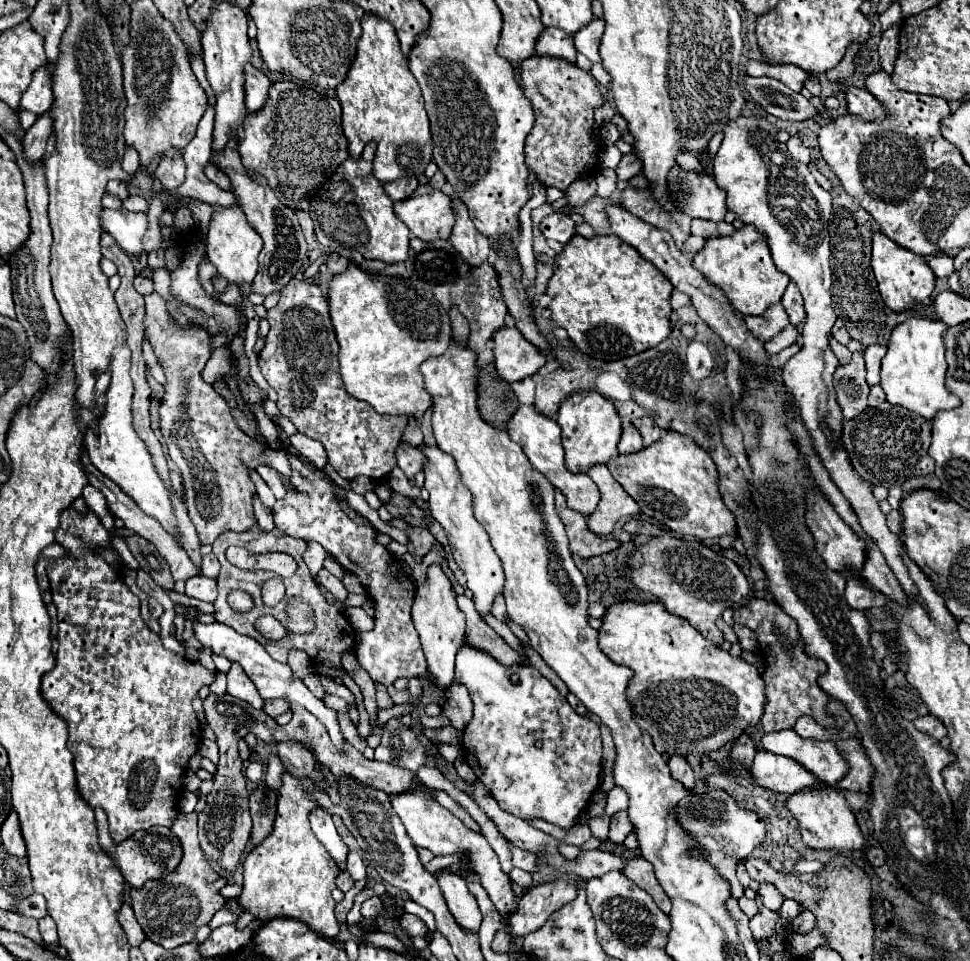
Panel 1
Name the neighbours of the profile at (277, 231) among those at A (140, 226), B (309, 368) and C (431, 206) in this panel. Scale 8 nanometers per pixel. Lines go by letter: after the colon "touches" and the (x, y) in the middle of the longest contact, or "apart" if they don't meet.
A: apart
B: touches (288, 283)
C: apart

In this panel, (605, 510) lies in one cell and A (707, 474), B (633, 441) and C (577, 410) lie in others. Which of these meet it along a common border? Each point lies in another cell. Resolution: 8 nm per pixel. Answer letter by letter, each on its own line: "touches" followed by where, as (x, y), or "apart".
A: touches (624, 489)
B: apart
C: touches (596, 464)

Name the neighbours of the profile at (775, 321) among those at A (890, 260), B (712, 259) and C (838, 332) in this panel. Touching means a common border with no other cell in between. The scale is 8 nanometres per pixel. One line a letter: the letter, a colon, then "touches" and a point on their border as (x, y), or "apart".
A: apart
B: touches (762, 313)
C: apart

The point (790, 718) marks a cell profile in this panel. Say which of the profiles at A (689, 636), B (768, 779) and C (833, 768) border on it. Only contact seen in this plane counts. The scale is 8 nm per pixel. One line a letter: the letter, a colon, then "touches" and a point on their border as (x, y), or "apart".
A: touches (764, 694)
B: apart
C: touches (778, 730)

